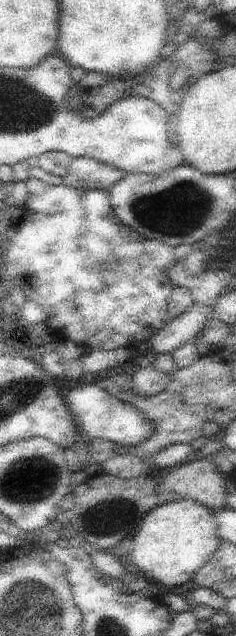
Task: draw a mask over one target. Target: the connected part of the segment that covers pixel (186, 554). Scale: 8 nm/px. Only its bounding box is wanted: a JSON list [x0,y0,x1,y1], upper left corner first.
[130,498,220,588]

